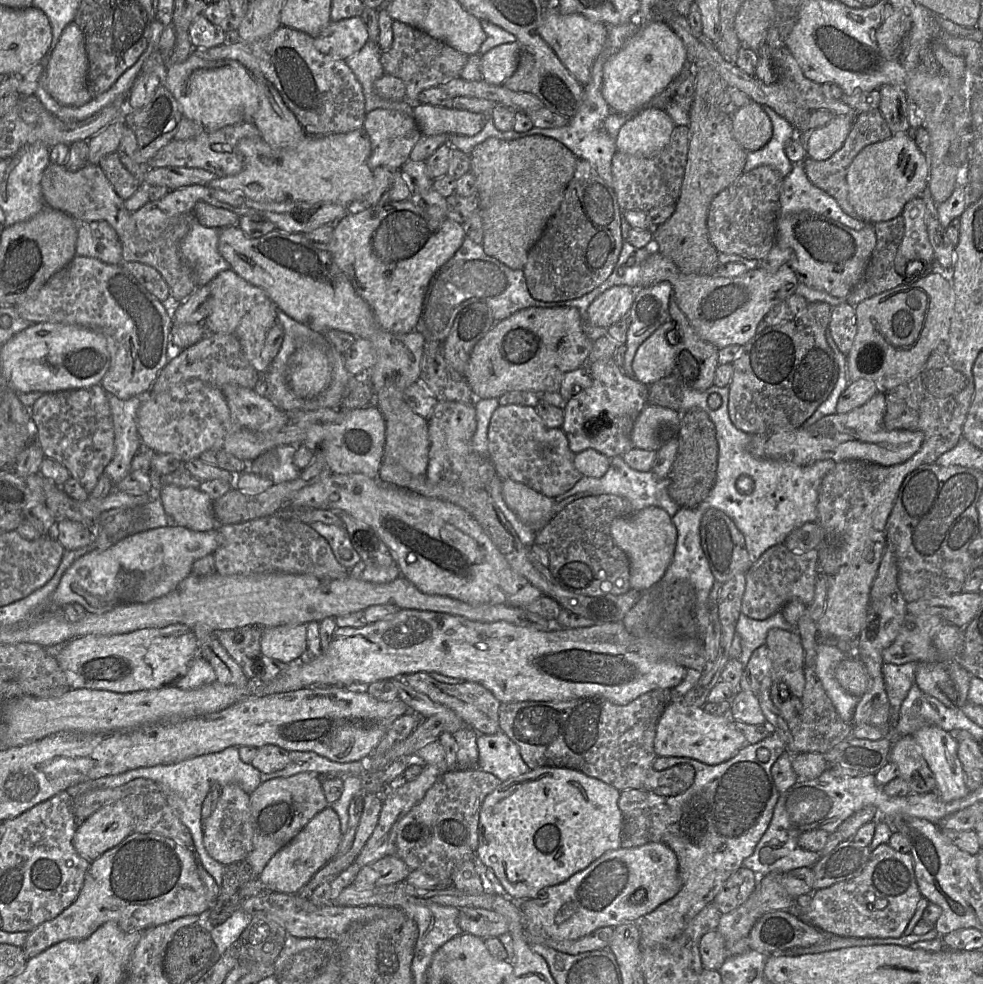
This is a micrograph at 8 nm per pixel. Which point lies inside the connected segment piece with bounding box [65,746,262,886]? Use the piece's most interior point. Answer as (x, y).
(185, 784)

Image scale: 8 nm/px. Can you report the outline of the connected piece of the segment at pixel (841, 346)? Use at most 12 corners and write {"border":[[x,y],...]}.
{"border":[[854,306],[832,309],[828,331],[847,355],[857,333]]}

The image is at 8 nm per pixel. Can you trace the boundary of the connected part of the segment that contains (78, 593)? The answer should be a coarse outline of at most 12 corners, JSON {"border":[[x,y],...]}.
{"border":[[171,523],[63,573],[50,601],[92,614],[174,590],[217,528]]}

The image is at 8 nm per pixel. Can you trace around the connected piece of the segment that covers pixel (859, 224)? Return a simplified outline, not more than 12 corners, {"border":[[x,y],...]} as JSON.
{"border":[[804,160],[782,179],[778,217],[810,210],[853,230],[865,223],[809,180]]}

